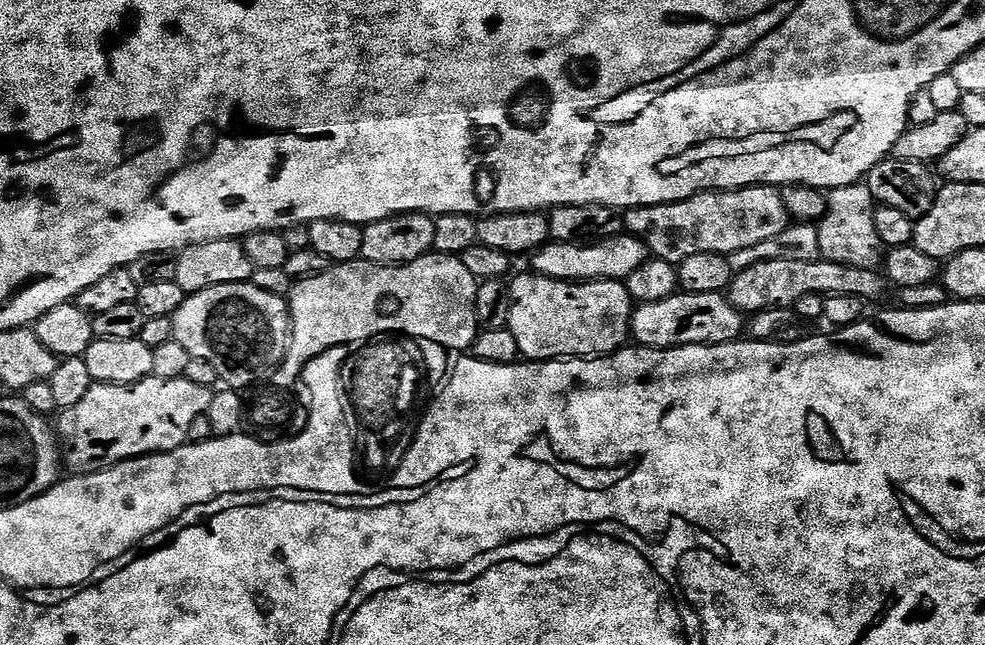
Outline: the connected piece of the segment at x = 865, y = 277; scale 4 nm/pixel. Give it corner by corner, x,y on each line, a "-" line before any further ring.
823,258
810,262
771,260
750,266
750,270
735,273
732,285
728,287
726,299
739,312
755,314
775,308
795,309
798,298
806,298
806,294
818,294
822,297
850,294
854,298
872,302
878,299
884,291
889,291
889,288
887,279
875,268
846,266
842,262
830,262

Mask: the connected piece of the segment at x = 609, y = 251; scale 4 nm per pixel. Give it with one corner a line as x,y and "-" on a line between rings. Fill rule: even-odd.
622,235
610,238
606,242
578,246
577,244
558,244
549,242
531,257
531,271
537,276
554,278
555,280
570,280
573,282
587,282
589,280
622,280
627,281
630,274
634,274
640,266
650,259
648,248
636,236

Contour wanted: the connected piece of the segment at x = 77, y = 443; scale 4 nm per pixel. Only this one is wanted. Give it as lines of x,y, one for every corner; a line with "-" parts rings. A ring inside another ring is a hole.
149,376
137,384
93,383
90,394
78,402
78,406
63,409
60,413
56,432
60,443
61,457
65,469
74,476
89,476
112,468
124,460
137,460
139,456
154,456
162,452
173,452
189,443
190,426
199,415
207,415
213,389
183,380
163,380

